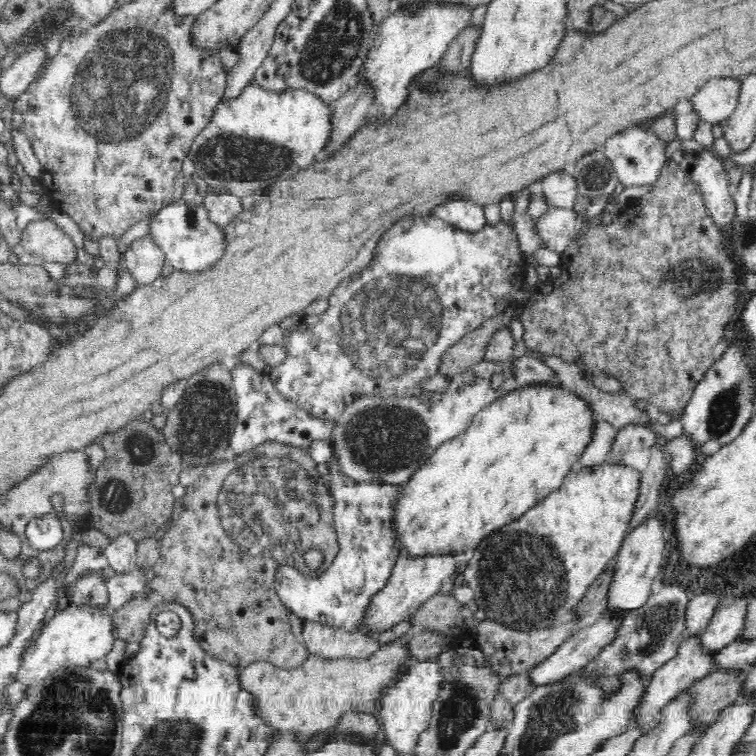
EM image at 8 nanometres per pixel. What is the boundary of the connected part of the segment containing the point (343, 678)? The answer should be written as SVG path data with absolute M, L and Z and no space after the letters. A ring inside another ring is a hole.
M403 635L388 645L381 645L372 656L368 658L327 658L318 654L307 654L306 660L294 668L285 669L268 661L257 661L244 667L241 672L243 688L257 696L258 713L276 730L294 729L300 739L306 741L320 732L332 730L340 718L348 712L377 713L377 702L386 693L387 684L394 680L400 666L411 663L410 642L413 638Z

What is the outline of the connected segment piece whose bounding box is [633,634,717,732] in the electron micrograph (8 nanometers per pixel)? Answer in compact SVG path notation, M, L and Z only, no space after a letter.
M692 634L692 636L685 639L681 643L676 656L668 660L664 666L660 666L660 669L656 670L650 677L645 702L639 707L633 725L640 725L644 732L652 730L660 718L662 709L668 702L672 702L678 694L690 689L696 680L708 676L717 669L716 654L710 650L705 650L701 634Z

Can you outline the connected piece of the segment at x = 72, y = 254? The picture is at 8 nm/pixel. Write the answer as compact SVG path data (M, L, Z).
M47 218L30 222L20 233L21 250L36 254L46 262L58 262L58 264L70 264L78 258L78 248L70 239L70 235L60 228L56 222Z

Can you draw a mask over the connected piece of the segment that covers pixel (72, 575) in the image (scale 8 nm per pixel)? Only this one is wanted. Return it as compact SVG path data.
M79 544L74 562L66 572L62 584L70 588L85 573L100 572L107 566L109 562L102 547Z

